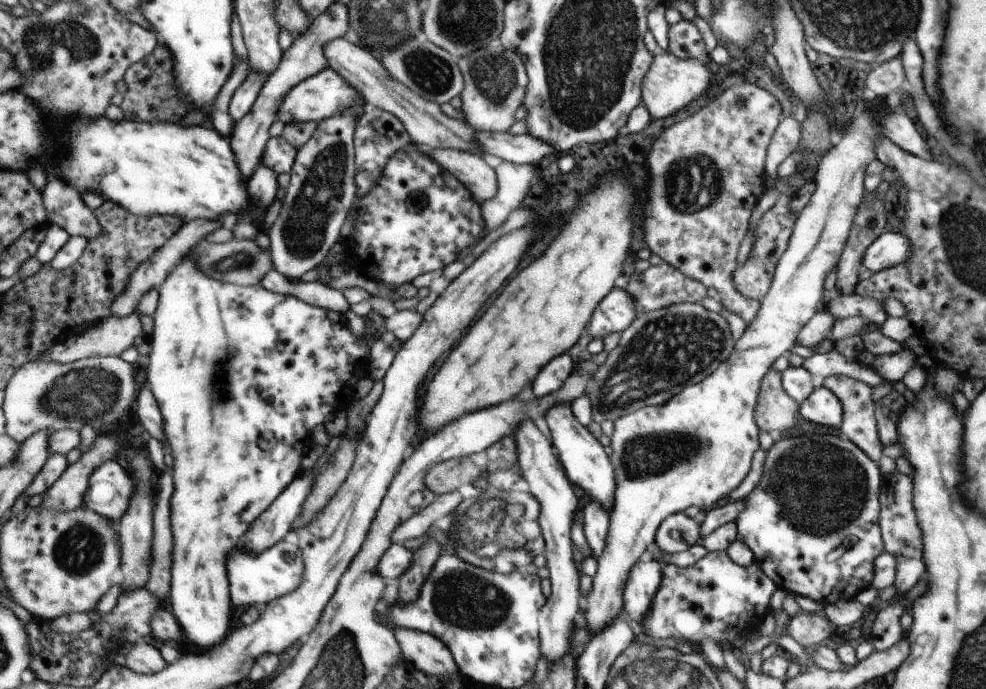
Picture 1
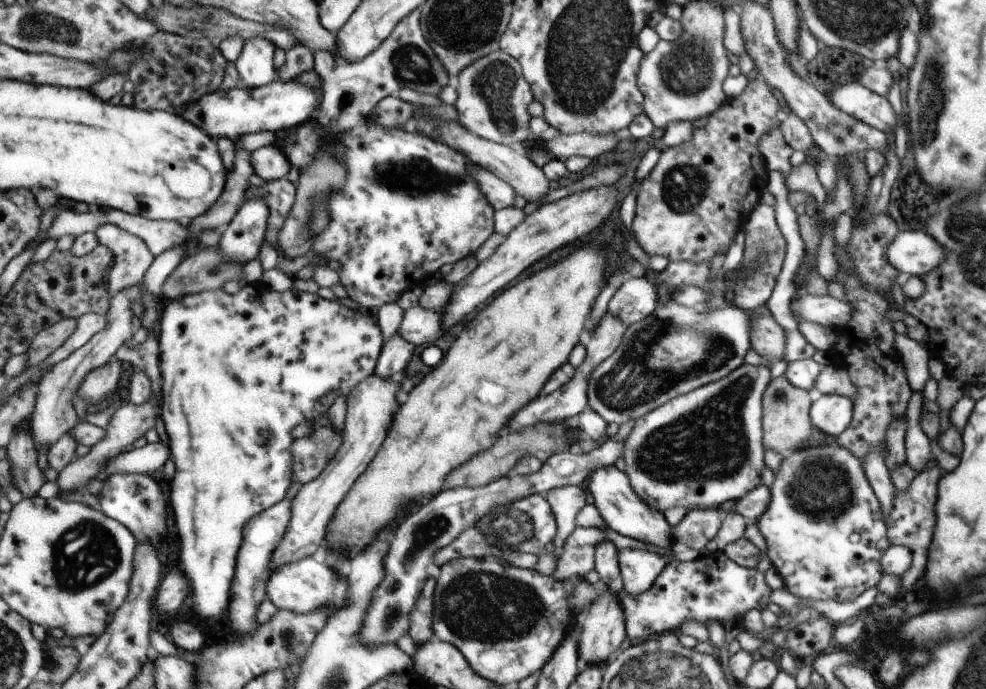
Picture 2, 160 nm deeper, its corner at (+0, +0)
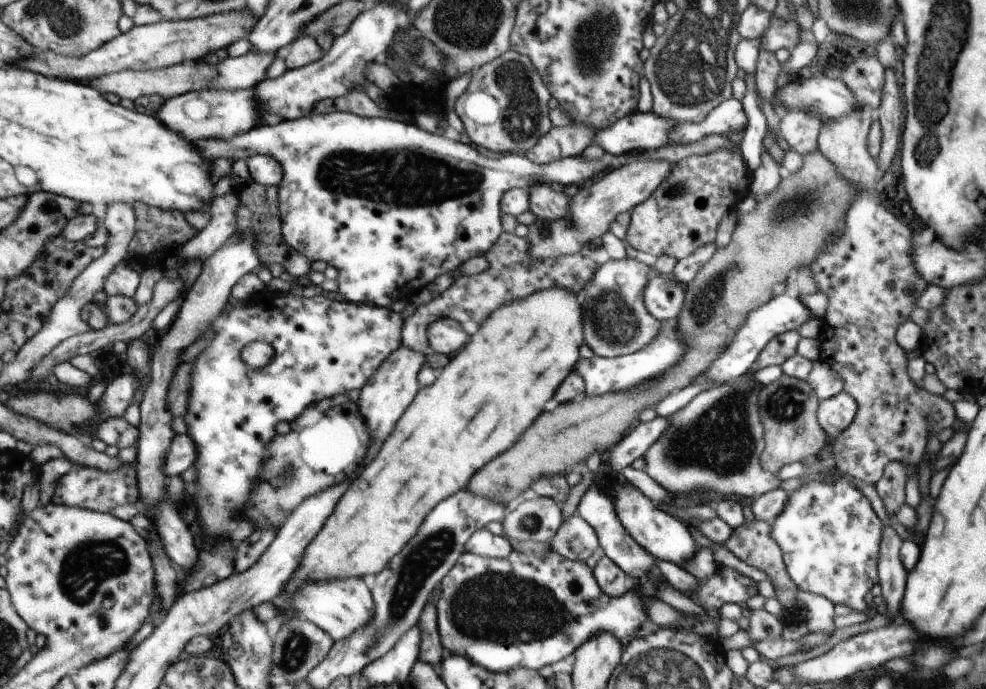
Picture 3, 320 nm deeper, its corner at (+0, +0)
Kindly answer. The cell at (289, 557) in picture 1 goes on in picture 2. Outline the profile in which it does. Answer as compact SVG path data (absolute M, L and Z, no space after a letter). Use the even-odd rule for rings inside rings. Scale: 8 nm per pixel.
M307 558L307 560L297 560L285 566L279 566L272 570L267 582L267 592L269 598L279 606L279 608L287 608L293 612L315 612L321 608L327 608L329 616L339 612L341 608L349 606L349 578L345 574L335 572L333 568L327 568L325 564L317 562L315 558Z

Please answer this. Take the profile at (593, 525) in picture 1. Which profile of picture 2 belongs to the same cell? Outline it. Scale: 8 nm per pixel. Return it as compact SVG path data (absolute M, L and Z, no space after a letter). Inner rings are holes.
M609 540L599 542L593 550L594 570L599 577L599 585L617 592L621 588L622 581L616 560L616 548Z

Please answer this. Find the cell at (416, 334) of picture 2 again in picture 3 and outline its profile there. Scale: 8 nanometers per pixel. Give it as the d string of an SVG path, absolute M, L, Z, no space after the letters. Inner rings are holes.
M437 319L428 326L426 335L428 346L441 354L457 352L469 342L469 334L453 319Z

